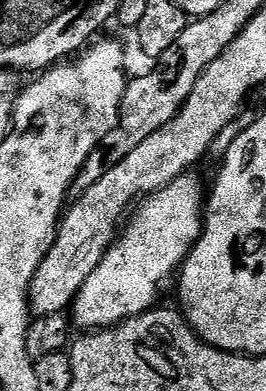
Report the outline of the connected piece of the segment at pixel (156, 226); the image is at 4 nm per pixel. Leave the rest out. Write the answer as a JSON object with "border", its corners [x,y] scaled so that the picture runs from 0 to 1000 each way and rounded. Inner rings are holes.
{"border":[[[726,448],[658,455],[658,465],[541,504],[511,524],[387,670],[357,685],[357,701],[327,711],[267,780],[282,829],[289,816],[293,834],[320,839],[305,844],[425,839],[470,818],[504,818],[594,775],[605,734],[647,706],[654,714],[658,698],[711,657],[711,642],[756,606],[778,491],[756,483],[752,455]]]}

